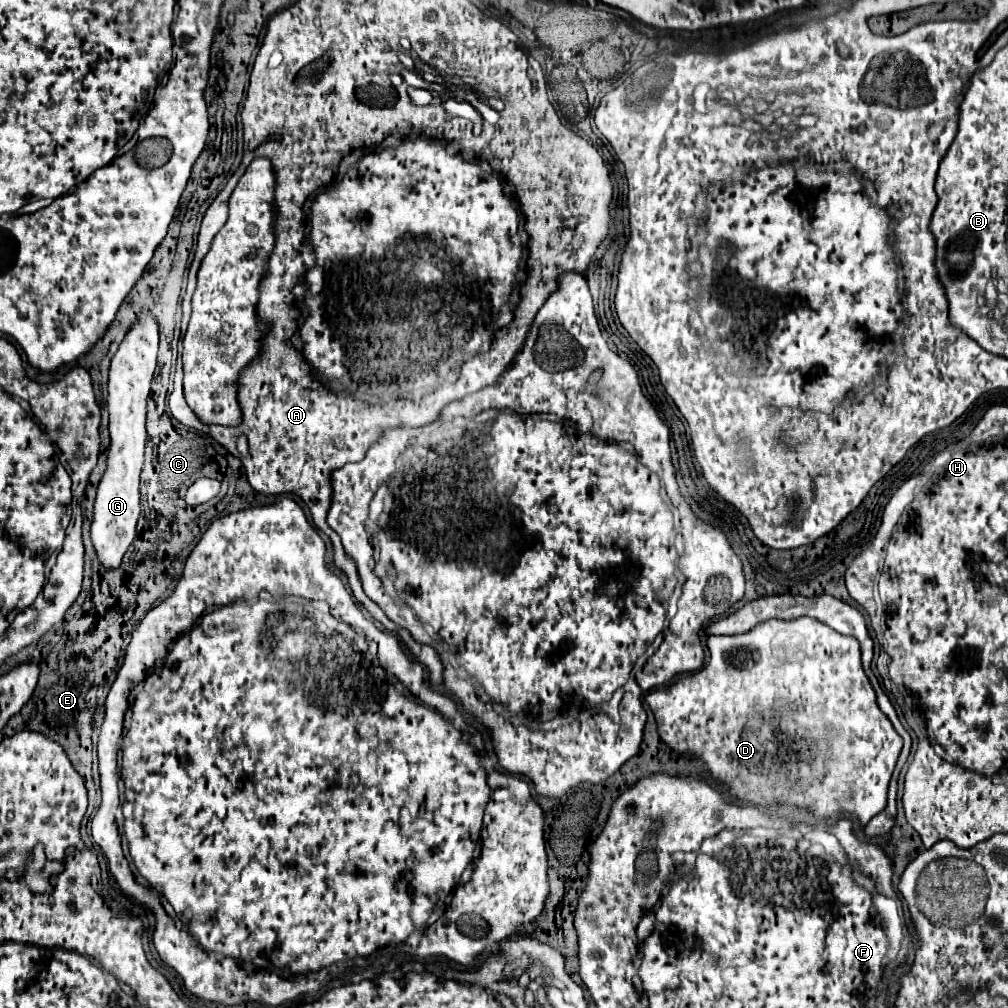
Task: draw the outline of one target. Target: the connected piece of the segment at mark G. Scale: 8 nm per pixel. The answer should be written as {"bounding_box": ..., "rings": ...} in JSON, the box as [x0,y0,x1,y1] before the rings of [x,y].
{"bounding_box":[92,314,158,568],"rings":[[[142,314],[130,326],[118,352],[112,358],[108,380],[108,412],[110,412],[110,452],[108,470],[98,484],[98,496],[94,504],[92,542],[98,560],[104,568],[118,568],[124,552],[136,536],[136,522],[140,516],[140,492],[138,476],[144,464],[146,444],[146,398],[150,394],[150,380],[156,368],[158,352],[158,320],[154,314]]]}

